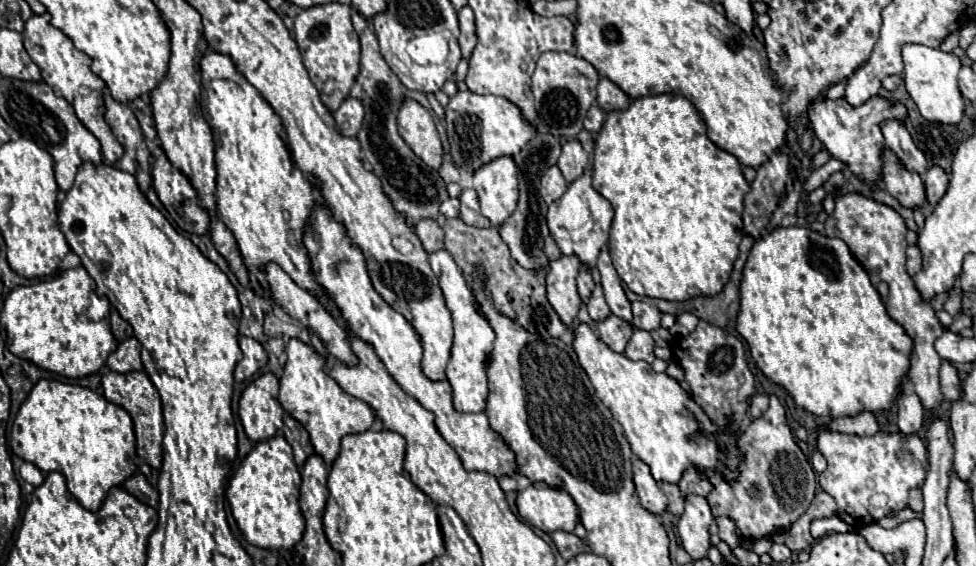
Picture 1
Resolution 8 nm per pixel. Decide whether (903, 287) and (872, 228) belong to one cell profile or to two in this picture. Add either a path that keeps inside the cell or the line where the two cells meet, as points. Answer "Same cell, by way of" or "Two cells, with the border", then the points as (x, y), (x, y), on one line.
Same cell, by way of (894, 254), (889, 237)

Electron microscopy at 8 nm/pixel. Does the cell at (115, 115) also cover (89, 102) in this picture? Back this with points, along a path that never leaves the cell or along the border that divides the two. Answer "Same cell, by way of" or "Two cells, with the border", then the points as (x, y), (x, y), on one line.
Two cells, with the border (103, 90), (104, 116), (109, 129), (112, 129), (112, 134), (122, 145), (123, 154)

